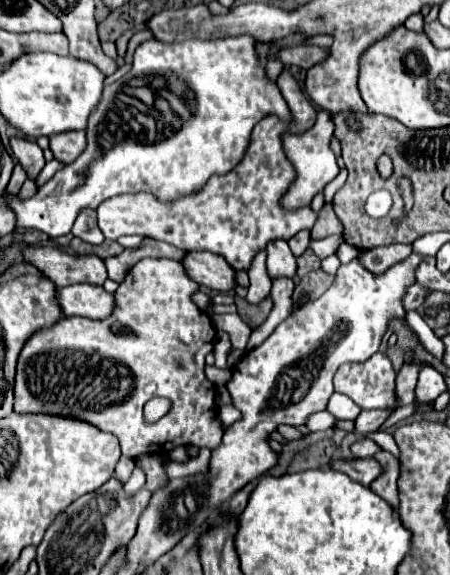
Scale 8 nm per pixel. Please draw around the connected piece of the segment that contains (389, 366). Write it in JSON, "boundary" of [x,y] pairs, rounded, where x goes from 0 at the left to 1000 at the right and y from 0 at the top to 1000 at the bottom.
{"boundary":[[[838,610],[833,617],[824,617],[824,624],[816,624],[816,631],[758,635],[753,645],[744,649],[744,680],[780,690],[804,713],[873,711],[882,704],[878,656],[882,656],[882,645],[869,624],[860,621],[860,614]]]}

